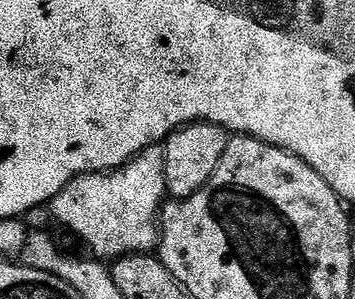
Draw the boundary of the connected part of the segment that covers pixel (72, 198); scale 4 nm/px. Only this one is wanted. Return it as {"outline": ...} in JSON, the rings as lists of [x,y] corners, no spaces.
{"outline":[[[157,146],[138,153],[122,168],[74,178],[50,202],[50,209],[62,227],[84,240],[155,241],[165,188],[164,149]]]}

